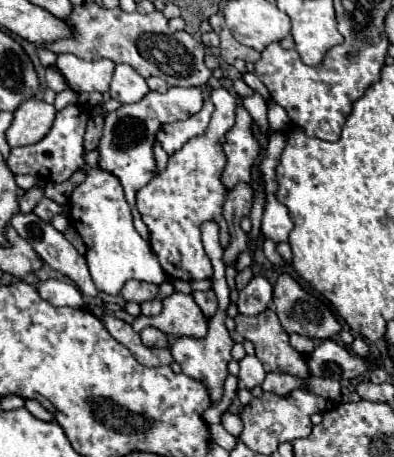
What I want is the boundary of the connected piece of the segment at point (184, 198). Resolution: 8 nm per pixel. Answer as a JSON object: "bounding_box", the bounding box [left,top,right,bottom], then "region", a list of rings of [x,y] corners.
{"bounding_box":[139,89,237,279],"region":[[[215,89],[211,93],[211,101],[215,101],[215,111],[211,123],[203,135],[189,139],[181,151],[169,157],[165,171],[157,173],[141,191],[139,191],[139,213],[143,223],[151,233],[151,249],[157,255],[165,275],[169,279],[209,279],[213,275],[211,259],[207,257],[199,227],[203,221],[217,221],[221,229],[221,247],[225,249],[231,241],[227,231],[227,221],[223,219],[223,203],[227,197],[227,187],[221,181],[221,173],[227,165],[227,157],[223,151],[225,133],[235,125],[235,109],[237,99],[227,89]]]}

